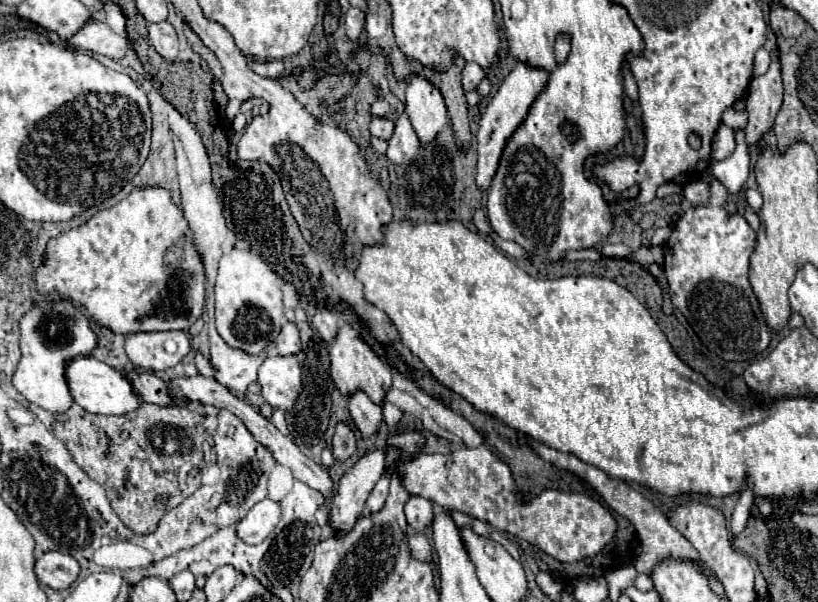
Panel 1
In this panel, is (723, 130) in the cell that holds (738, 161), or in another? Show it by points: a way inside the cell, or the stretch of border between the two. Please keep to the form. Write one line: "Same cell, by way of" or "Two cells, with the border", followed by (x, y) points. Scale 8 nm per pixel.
Two cells, with the border (713, 161), (721, 161), (722, 159), (726, 159), (726, 157), (730, 157), (730, 155), (734, 153), (737, 147), (737, 130)

